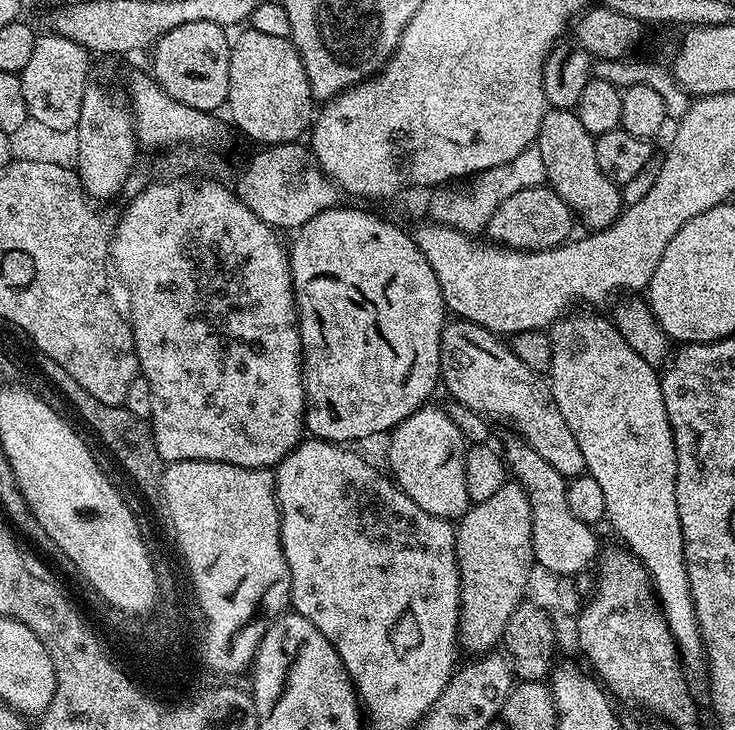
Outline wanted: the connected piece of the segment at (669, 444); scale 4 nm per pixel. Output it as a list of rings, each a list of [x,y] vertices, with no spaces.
[[[580,310],[577,316],[573,314],[565,314],[552,325],[550,329],[550,337],[552,342],[552,357],[550,358],[550,366],[546,373],[546,379],[552,389],[552,397],[558,406],[558,410],[562,410],[562,418],[566,418],[566,426],[570,426],[570,434],[574,434],[574,438],[578,442],[579,448],[582,449],[582,458],[584,459],[584,467],[587,475],[594,478],[594,482],[598,482],[598,486],[602,486],[602,494],[606,498],[606,520],[607,523],[612,523],[612,528],[621,536],[623,547],[640,559],[644,564],[644,569],[648,572],[648,577],[652,580],[652,587],[656,593],[656,599],[659,603],[660,610],[663,612],[666,622],[670,626],[670,634],[674,638],[676,648],[680,651],[680,662],[684,666],[685,673],[693,674],[692,672],[703,673],[706,668],[704,659],[704,643],[702,642],[702,634],[698,626],[698,618],[694,610],[694,598],[690,594],[690,578],[686,574],[686,562],[684,561],[684,543],[682,542],[682,522],[678,522],[678,498],[676,497],[676,447],[674,446],[674,438],[672,437],[672,427],[668,421],[666,414],[666,406],[662,398],[662,386],[657,369],[653,365],[645,362],[638,354],[634,354],[634,350],[630,350],[630,346],[626,342],[626,338],[622,338],[622,334],[617,330],[615,323],[611,319],[603,320],[600,316],[587,316],[587,311]]]

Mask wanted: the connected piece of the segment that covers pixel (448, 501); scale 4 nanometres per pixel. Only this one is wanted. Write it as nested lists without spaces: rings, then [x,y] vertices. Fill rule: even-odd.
[[[432,407],[418,409],[392,429],[387,471],[422,510],[456,522],[470,507],[466,494],[466,437],[455,419],[451,420],[442,409]]]

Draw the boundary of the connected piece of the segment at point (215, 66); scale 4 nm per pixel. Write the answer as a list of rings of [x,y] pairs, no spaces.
[[[186,22],[186,26],[178,26],[170,30],[160,40],[156,41],[151,49],[152,68],[151,75],[156,77],[164,89],[178,102],[190,106],[194,110],[215,113],[216,108],[223,109],[228,103],[230,90],[230,36],[225,29],[214,22]]]

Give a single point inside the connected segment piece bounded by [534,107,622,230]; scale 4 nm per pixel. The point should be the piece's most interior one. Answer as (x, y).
(567, 149)

